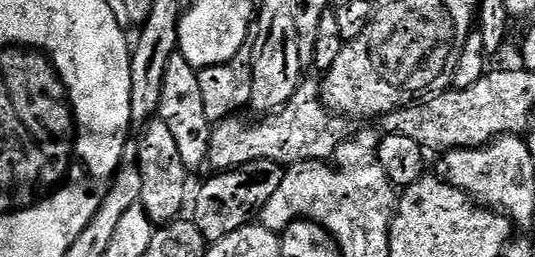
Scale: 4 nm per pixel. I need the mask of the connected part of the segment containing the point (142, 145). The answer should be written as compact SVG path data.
M153 117L143 124L144 131L138 138L138 165L142 169L142 193L139 204L144 207L145 213L153 225L175 223L181 218L184 202L189 202L188 179L190 173L186 165L182 165L182 156L178 153L178 145L170 134L166 121Z

